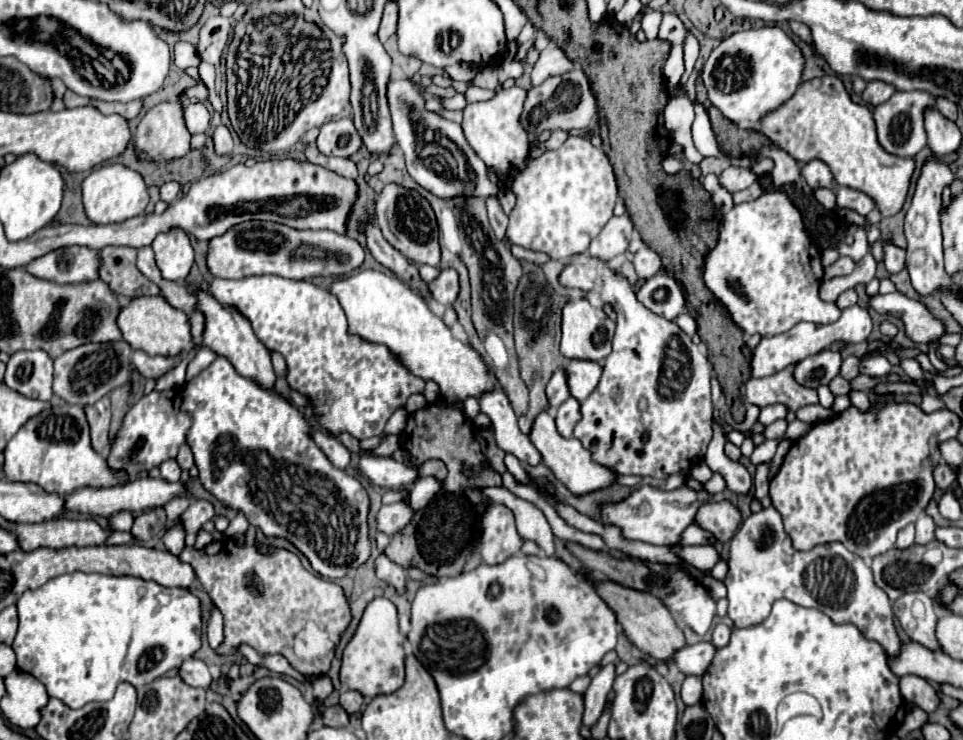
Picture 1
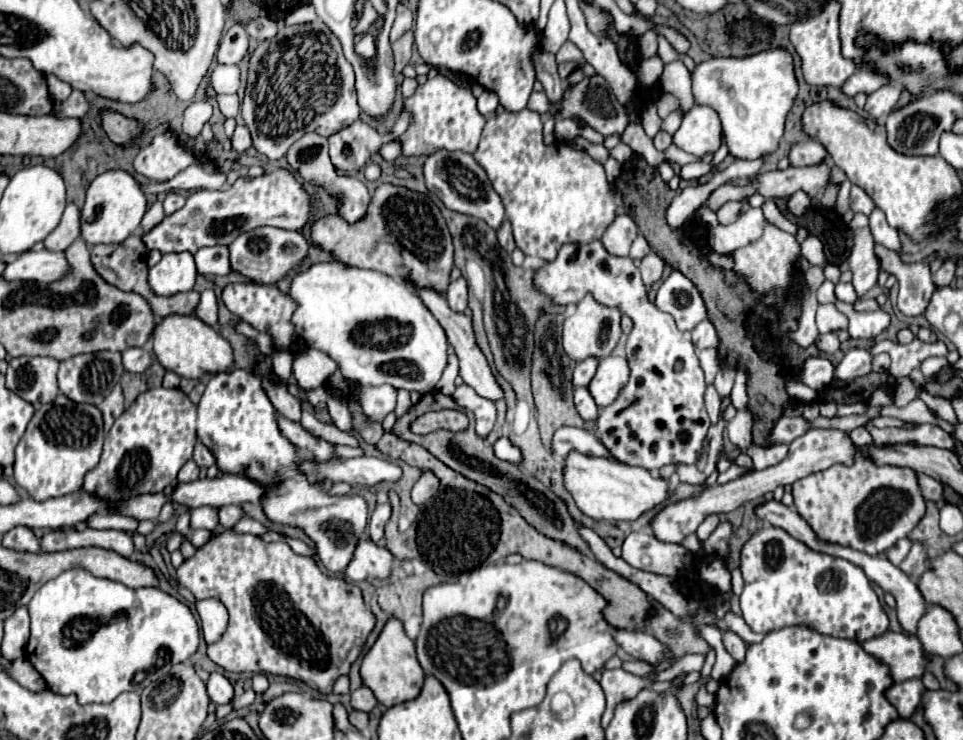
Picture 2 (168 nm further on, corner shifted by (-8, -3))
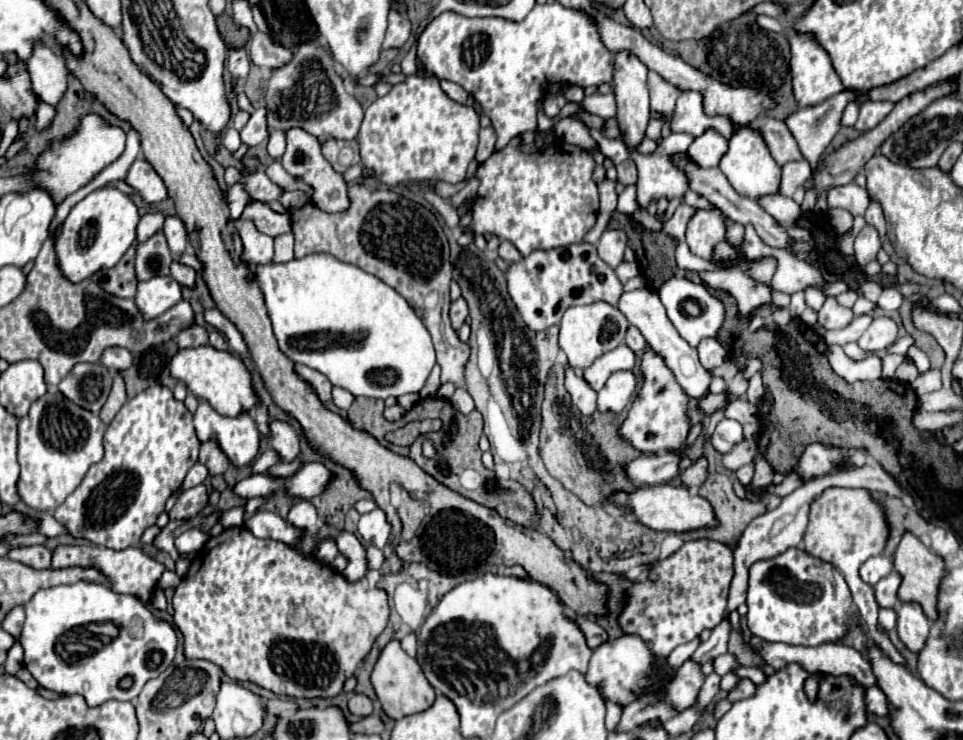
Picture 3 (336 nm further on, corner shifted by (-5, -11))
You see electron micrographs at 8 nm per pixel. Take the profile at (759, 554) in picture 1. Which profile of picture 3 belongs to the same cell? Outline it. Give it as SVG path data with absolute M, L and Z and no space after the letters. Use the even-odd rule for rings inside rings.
M788 548L774 558L754 562L748 584L746 620L754 636L772 642L818 646L840 642L848 634L852 594L844 576L838 568L820 558L812 558L804 550Z

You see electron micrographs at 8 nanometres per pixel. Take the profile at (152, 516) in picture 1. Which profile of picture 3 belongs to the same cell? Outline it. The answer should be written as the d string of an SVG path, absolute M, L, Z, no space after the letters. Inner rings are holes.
M202 484L194 486L194 488L182 492L176 506L168 512L168 516L170 516L170 520L188 520L188 518L200 514L200 510L206 506L206 502L208 502L206 488Z

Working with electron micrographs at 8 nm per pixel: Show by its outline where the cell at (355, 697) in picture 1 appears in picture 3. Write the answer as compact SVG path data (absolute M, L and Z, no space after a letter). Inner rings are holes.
M350 694L348 696L348 710L356 716L370 716L372 714L372 700L366 694Z

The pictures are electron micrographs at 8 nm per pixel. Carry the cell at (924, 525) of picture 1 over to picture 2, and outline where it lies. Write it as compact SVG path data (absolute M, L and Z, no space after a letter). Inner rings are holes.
M913 544L911 546L911 552L907 554L907 558L899 564L899 570L903 570L909 578L917 572L921 572L927 564L927 558L929 558L929 550L923 546L923 544Z

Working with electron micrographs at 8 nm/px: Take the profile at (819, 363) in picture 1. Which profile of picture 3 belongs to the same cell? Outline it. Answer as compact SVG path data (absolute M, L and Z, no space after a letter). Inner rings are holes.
M830 346L828 348L828 360L832 370L842 376L846 382L858 382L858 380L878 380L882 374L880 358L868 356L864 360L854 360L844 354L842 346Z

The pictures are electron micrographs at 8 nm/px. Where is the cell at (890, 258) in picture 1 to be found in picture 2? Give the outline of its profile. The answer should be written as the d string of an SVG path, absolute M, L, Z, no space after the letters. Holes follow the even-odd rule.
M875 208L875 210L869 214L869 228L871 228L871 234L873 234L873 238L875 238L877 244L883 244L883 246L889 248L889 250L901 252L899 232L887 224L885 214L883 214L879 208Z

